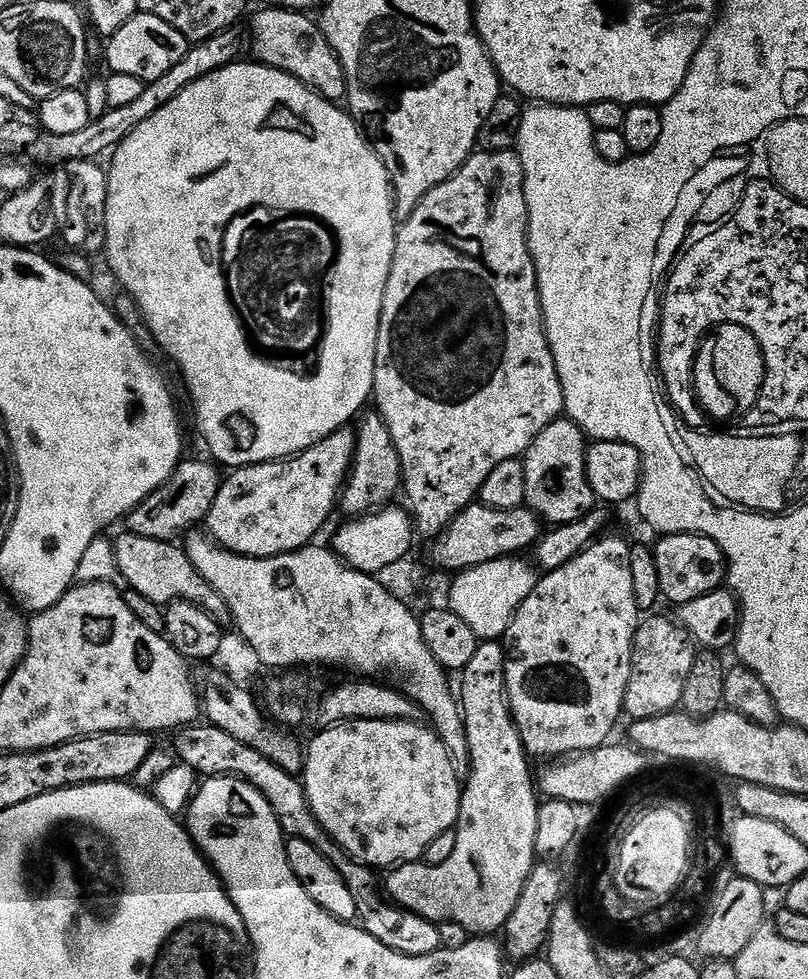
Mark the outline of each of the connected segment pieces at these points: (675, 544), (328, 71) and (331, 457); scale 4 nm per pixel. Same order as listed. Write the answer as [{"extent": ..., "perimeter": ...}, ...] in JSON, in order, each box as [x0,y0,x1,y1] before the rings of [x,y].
[{"extent":[654,530,728,606],"perimeter":[[[676,530],[661,536],[664,537],[654,544],[654,551],[660,595],[665,601],[669,600],[672,606],[694,602],[694,598],[702,598],[702,594],[710,594],[725,583],[728,564],[718,542],[687,530]]]},{"extent":[250,6,348,102],"perimeter":[[[265,6],[261,12],[252,16],[250,52],[256,55],[253,57],[259,63],[298,78],[298,82],[310,86],[320,96],[333,102],[343,101],[348,94],[348,83],[342,62],[324,36],[319,23],[308,16],[311,15],[304,10]]]},{"extent":[206,426,355,556],"perimeter":[[[345,426],[287,460],[272,460],[269,464],[251,464],[235,469],[229,475],[232,477],[221,483],[218,498],[214,498],[214,506],[210,506],[206,521],[207,535],[222,547],[243,556],[281,556],[309,547],[315,541],[312,539],[319,534],[320,527],[331,518],[332,508],[334,512],[337,507],[355,453],[355,431]]]}]

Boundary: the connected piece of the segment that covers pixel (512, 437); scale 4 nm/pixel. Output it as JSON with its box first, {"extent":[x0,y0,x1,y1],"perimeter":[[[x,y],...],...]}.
{"extent":[372,150,564,538],"perimeter":[[[477,150],[468,157],[468,160],[458,169],[453,176],[446,182],[442,182],[438,186],[434,186],[434,190],[430,190],[430,194],[426,194],[426,198],[422,198],[422,202],[418,202],[415,210],[408,215],[408,219],[399,225],[396,234],[396,245],[394,246],[394,258],[390,266],[390,278],[386,286],[386,294],[382,302],[382,314],[380,315],[380,325],[378,326],[378,342],[380,345],[376,347],[376,369],[374,370],[374,386],[372,391],[374,393],[374,404],[378,407],[378,414],[386,422],[386,426],[390,430],[390,438],[394,438],[394,446],[398,450],[398,458],[400,465],[404,471],[402,477],[402,492],[403,495],[408,495],[408,500],[412,503],[410,507],[411,515],[414,517],[414,528],[417,533],[420,532],[427,538],[435,538],[441,532],[446,531],[449,522],[457,516],[462,514],[462,510],[466,510],[479,497],[482,486],[486,482],[486,478],[496,476],[498,470],[503,466],[507,460],[523,457],[524,453],[528,451],[528,447],[534,442],[534,438],[538,438],[538,434],[542,434],[542,430],[546,430],[546,426],[550,426],[550,422],[561,419],[564,412],[564,391],[562,390],[562,382],[560,375],[556,369],[554,362],[554,354],[550,350],[550,342],[548,335],[544,329],[544,315],[542,314],[542,306],[540,305],[540,295],[538,294],[538,286],[536,285],[536,267],[532,261],[532,255],[528,249],[528,207],[526,206],[526,194],[524,193],[524,171],[522,170],[522,162],[520,157],[516,155],[515,151],[509,150],[507,152],[485,152]]]}

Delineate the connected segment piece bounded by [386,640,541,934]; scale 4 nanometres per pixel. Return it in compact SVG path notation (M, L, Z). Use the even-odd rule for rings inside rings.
M495 640L483 641L478 650L474 650L474 658L470 658L469 665L464 667L463 672L458 676L458 699L461 708L464 709L464 725L466 726L466 742L470 746L470 766L468 767L468 779L463 785L460 794L460 818L458 827L455 829L456 845L454 854L442 862L442 866L430 866L423 862L413 862L410 864L399 865L387 873L386 892L395 903L409 912L417 912L420 916L425 916L428 920L445 922L449 920L452 924L461 924L468 931L468 934L496 934L500 927L502 929L509 923L514 908L518 905L518 900L522 896L523 887L526 886L527 879L530 878L531 870L538 863L538 855L535 848L535 836L538 834L538 814L541 801L538 797L538 788L534 783L534 772L528 769L530 757L524 751L524 743L520 737L520 731L516 725L516 719L512 716L512 708L508 705L508 679L504 673L506 667L506 648L503 643Z

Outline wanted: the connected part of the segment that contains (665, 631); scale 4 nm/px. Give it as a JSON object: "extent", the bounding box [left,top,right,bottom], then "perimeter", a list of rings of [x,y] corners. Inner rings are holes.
{"extent":[623,615,698,720],"perimeter":[[[656,615],[641,619],[632,643],[632,673],[626,686],[623,711],[623,715],[632,720],[654,718],[681,707],[686,678],[698,653],[697,645],[679,622],[671,615]]]}

